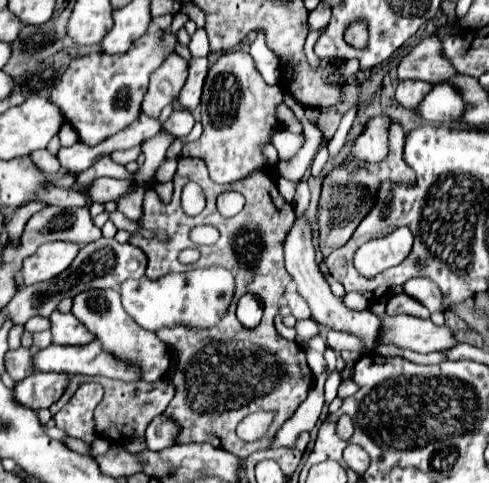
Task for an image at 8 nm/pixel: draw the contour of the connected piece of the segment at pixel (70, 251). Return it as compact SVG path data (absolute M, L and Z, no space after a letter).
M47 242L39 246L33 256L23 260L23 268L21 268L23 286L31 286L59 276L65 268L69 268L77 252L79 246L69 242Z

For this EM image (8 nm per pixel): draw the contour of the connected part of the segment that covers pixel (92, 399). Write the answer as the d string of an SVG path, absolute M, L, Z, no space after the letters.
M85 384L71 396L69 404L65 404L53 418L57 428L65 430L73 438L81 438L91 444L97 438L93 410L103 400L103 388L99 384Z

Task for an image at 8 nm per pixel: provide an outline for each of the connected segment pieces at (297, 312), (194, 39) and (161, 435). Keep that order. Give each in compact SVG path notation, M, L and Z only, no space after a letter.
M287 292L287 294L285 294L285 300L287 300L287 306L291 308L291 314L293 314L297 320L303 320L303 318L309 318L309 316L311 316L305 300L303 300L297 292Z
M197 30L191 36L189 50L191 50L191 56L207 56L209 54L209 40L207 40L205 30Z
M157 416L147 432L145 432L145 442L147 442L147 448L149 450L161 450L161 448L167 448L173 444L175 436L177 436L179 428L165 416Z

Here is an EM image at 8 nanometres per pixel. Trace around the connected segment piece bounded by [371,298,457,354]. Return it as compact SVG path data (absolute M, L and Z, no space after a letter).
M385 298L375 300L371 312L385 320L385 336L381 336L381 344L395 344L399 348L411 348L423 354L457 346L453 330L445 324L435 326L429 318L385 316Z

